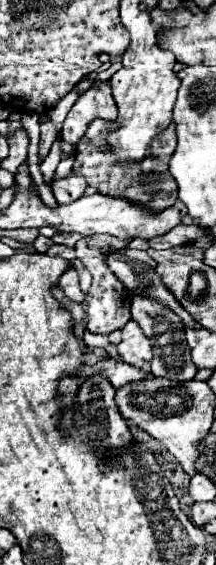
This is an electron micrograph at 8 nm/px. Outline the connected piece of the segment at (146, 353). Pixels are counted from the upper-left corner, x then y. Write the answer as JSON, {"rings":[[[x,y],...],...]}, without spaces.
{"rings":[[[129,320],[127,326],[121,332],[123,332],[123,340],[117,346],[117,350],[121,354],[121,360],[139,368],[139,370],[143,370],[145,374],[149,374],[153,358],[149,338],[145,338],[145,334],[141,332],[141,328],[135,320]]]}

